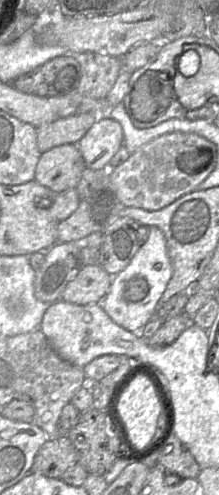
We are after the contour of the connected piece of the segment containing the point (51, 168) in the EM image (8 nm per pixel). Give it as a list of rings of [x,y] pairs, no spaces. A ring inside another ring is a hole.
[[[63,144],[41,154],[35,178],[56,193],[76,188],[86,164],[77,144]]]

